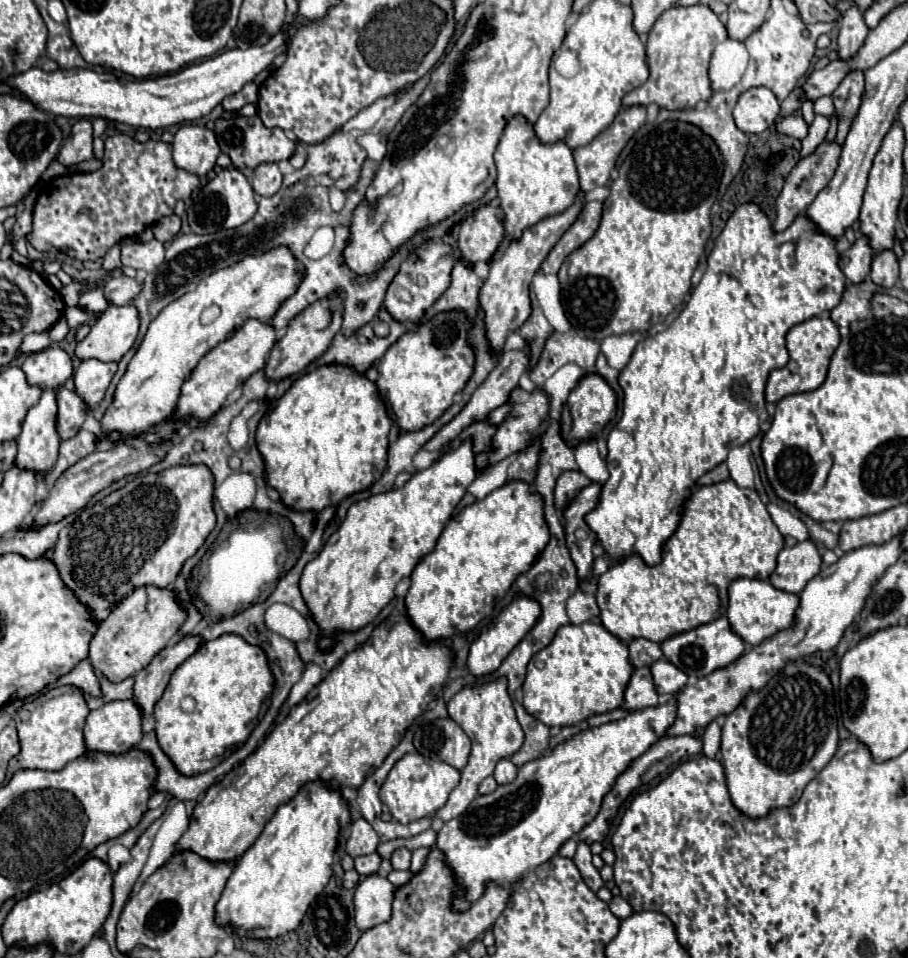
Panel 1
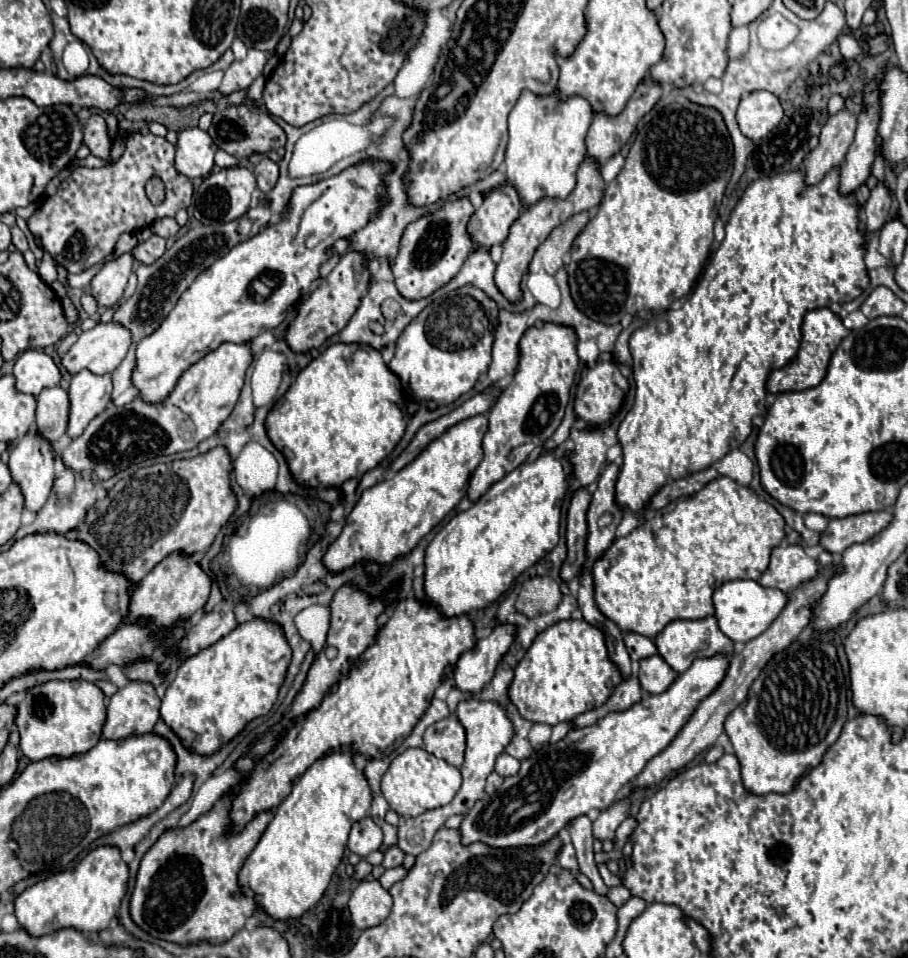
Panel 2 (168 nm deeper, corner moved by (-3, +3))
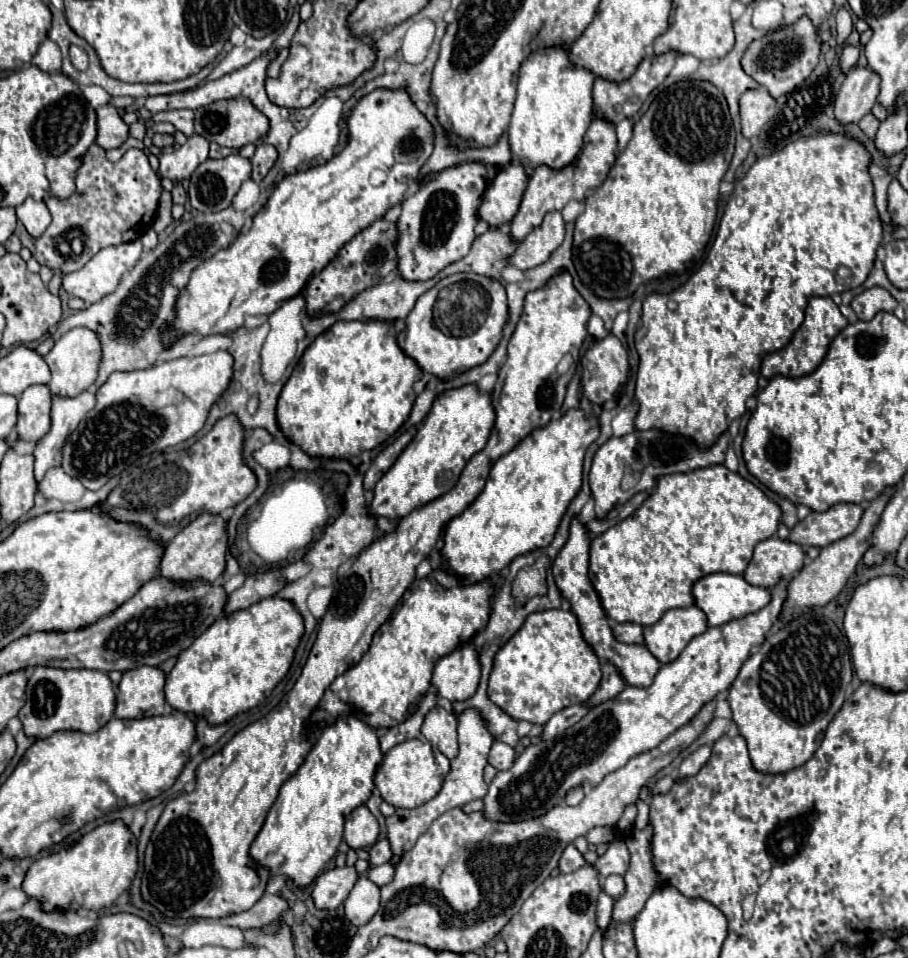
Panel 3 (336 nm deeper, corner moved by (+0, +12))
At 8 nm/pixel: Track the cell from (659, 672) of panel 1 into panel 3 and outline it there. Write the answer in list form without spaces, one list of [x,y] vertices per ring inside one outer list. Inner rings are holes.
[[[574,519],[572,527],[570,527],[570,539],[552,563],[554,581],[556,581],[562,597],[570,603],[570,611],[576,615],[576,619],[580,623],[580,629],[582,629],[582,635],[590,643],[594,653],[598,655],[600,663],[606,663],[606,661],[612,663],[618,669],[618,673],[622,675],[626,685],[648,687],[654,681],[654,675],[658,673],[660,663],[656,661],[656,657],[644,645],[626,645],[626,643],[618,643],[614,639],[612,629],[608,625],[608,617],[602,611],[602,603],[598,603],[598,593],[594,591],[594,585],[590,583],[588,549],[590,549],[590,537],[586,533],[586,527],[584,527],[584,523]]]

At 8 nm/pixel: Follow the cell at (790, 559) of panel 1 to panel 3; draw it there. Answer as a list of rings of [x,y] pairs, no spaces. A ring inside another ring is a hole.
[[[770,537],[754,547],[752,561],[744,571],[750,585],[772,589],[780,579],[788,581],[804,565],[804,549],[792,541]]]

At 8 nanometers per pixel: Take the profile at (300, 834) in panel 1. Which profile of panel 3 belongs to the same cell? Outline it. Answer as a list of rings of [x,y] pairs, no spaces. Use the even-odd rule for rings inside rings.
[[[342,715],[326,725],[302,767],[280,787],[278,799],[250,847],[250,857],[270,869],[272,877],[284,873],[296,887],[310,885],[336,855],[346,817],[372,795],[374,773],[382,757],[378,731],[360,715]]]

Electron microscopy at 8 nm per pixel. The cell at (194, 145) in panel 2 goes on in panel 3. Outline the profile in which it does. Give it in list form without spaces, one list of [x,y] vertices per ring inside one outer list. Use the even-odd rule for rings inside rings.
[[[200,135],[190,137],[176,151],[166,151],[164,155],[158,155],[162,177],[172,179],[174,183],[190,179],[196,167],[206,159],[208,159],[208,141]]]

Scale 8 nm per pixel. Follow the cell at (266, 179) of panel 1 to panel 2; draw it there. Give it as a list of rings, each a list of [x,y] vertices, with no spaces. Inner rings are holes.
[[[261,158],[261,162],[253,168],[253,174],[257,178],[257,186],[261,192],[271,192],[279,180],[279,166],[269,160],[269,158]]]

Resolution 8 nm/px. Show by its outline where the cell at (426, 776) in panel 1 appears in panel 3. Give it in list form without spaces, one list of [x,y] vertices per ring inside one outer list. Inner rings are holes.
[[[408,739],[394,745],[384,755],[384,761],[374,777],[374,785],[378,787],[382,799],[394,807],[420,807],[438,795],[448,771],[450,761],[436,747],[424,739]]]

